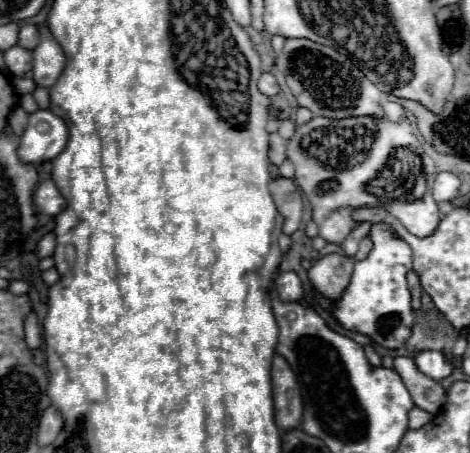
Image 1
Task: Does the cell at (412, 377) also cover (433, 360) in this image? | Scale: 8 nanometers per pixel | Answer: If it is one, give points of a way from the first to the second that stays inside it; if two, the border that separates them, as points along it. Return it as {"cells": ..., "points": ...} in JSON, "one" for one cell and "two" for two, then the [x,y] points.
{"cells":"two","points":[[413,355],[417,367],[425,375],[427,375],[427,377],[430,377],[431,379],[440,382]]}

